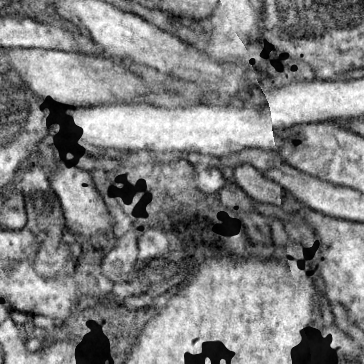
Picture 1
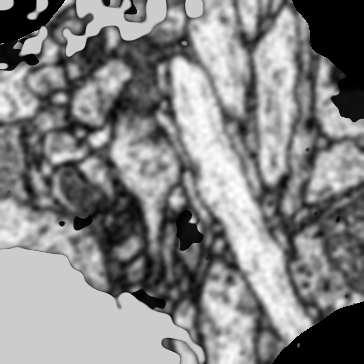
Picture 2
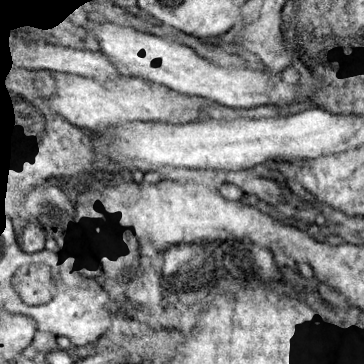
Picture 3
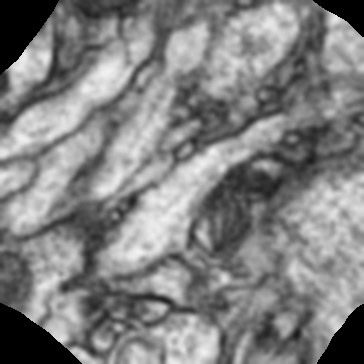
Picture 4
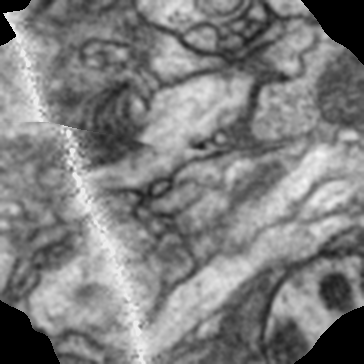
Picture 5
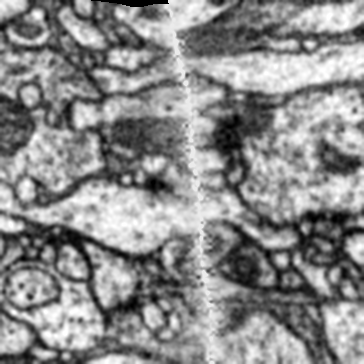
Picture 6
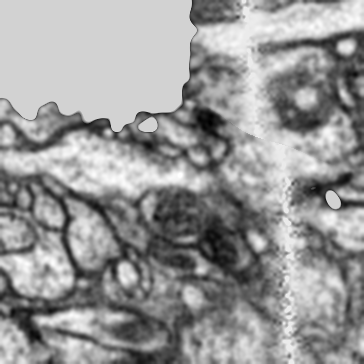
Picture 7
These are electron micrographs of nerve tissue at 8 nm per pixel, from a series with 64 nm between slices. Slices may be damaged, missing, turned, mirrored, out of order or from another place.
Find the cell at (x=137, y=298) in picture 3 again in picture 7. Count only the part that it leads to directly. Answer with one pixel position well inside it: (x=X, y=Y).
(x=129, y=276)

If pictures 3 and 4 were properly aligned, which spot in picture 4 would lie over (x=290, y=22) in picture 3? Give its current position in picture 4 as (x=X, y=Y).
(x=86, y=1)

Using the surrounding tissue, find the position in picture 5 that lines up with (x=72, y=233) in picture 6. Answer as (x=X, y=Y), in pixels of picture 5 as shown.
(x=225, y=63)

